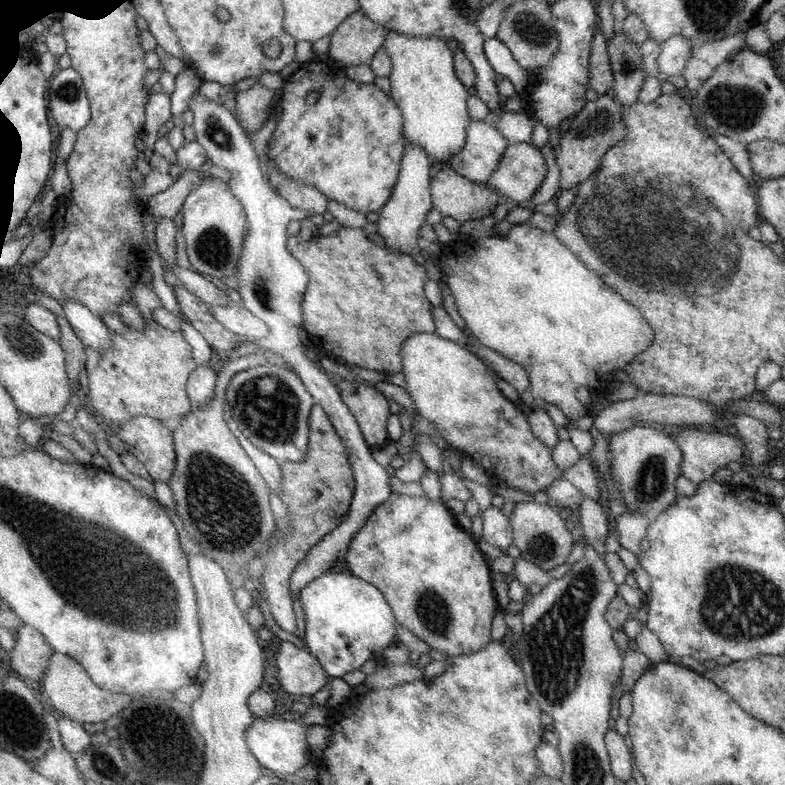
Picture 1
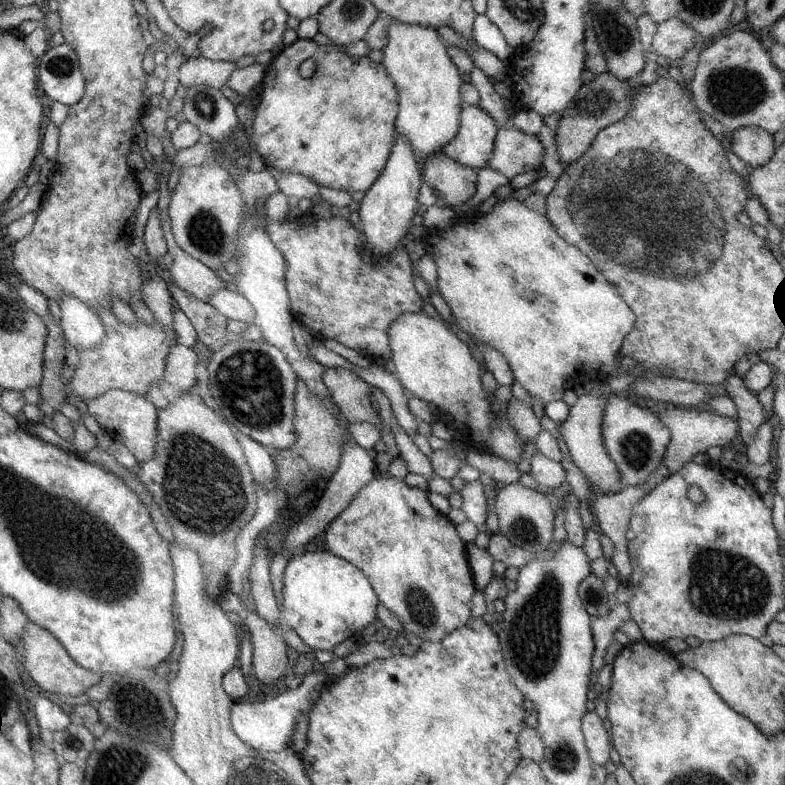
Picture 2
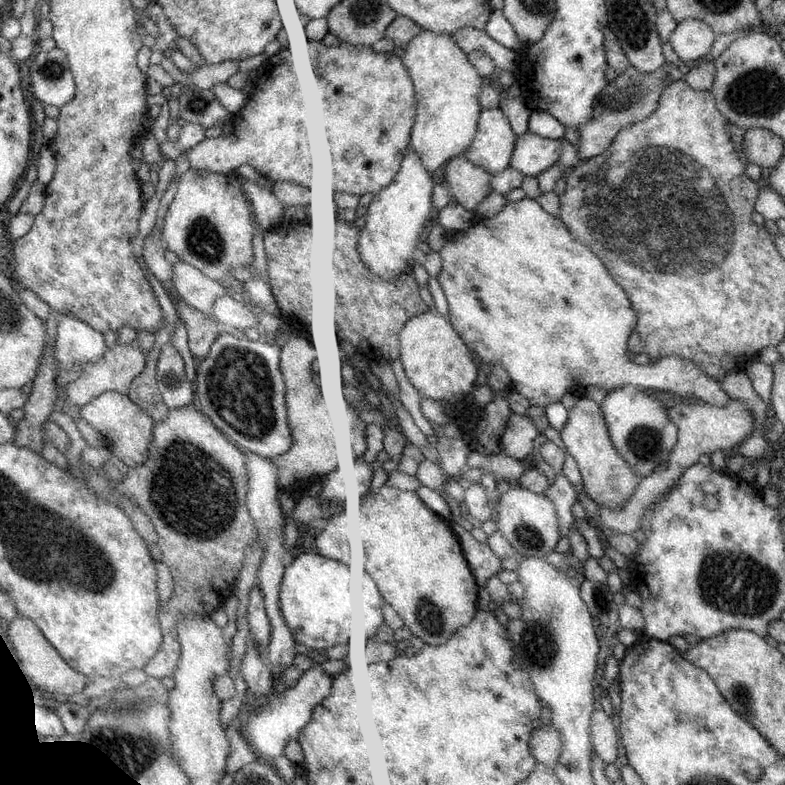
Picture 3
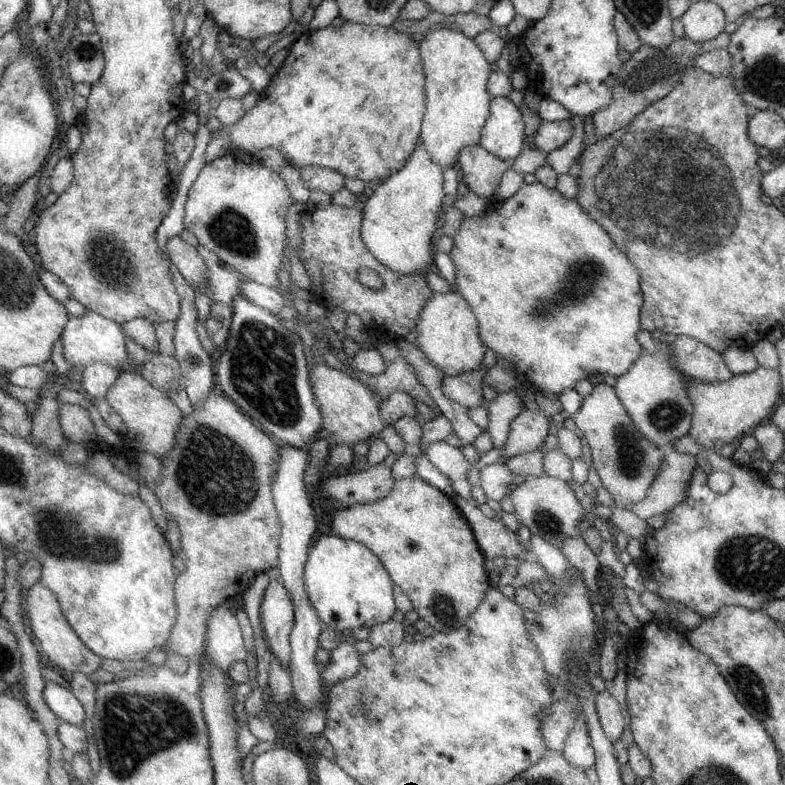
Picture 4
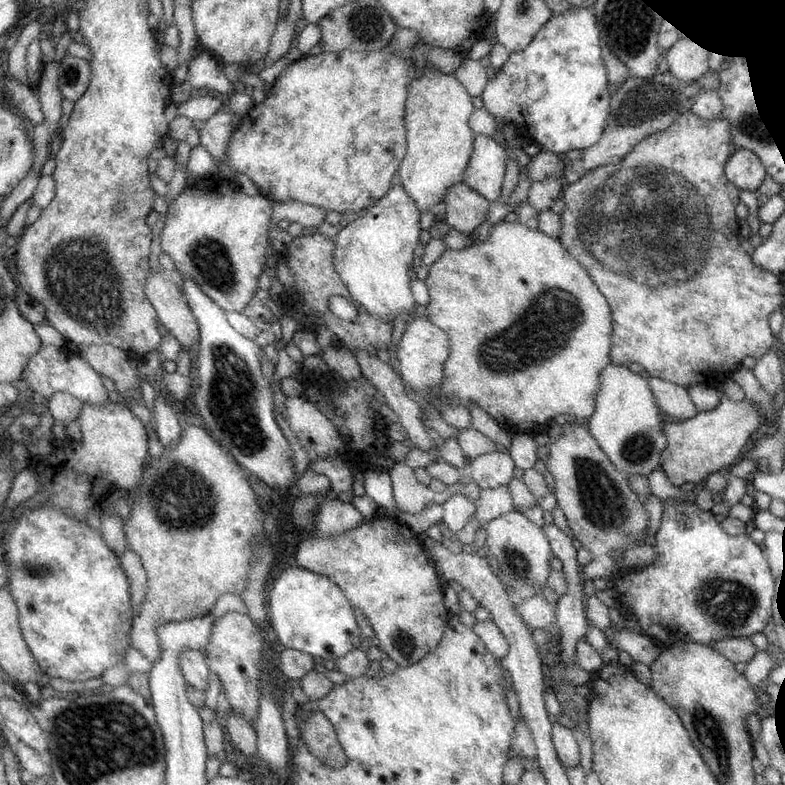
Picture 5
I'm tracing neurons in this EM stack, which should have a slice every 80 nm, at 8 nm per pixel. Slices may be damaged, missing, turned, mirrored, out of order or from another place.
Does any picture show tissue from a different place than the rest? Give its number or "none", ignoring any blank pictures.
none

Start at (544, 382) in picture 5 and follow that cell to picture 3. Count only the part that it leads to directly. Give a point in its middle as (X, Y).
(526, 298)

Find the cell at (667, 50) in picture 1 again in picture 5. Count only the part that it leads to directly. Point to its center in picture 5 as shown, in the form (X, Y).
(687, 61)

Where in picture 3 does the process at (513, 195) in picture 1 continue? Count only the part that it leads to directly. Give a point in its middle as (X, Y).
(531, 155)

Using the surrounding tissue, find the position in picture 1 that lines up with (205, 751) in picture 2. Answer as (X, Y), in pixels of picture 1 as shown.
(227, 775)

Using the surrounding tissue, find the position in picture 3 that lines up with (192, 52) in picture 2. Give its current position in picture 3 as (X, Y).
(182, 53)

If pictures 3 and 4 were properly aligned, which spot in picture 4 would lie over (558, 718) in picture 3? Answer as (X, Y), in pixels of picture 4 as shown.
(565, 699)

